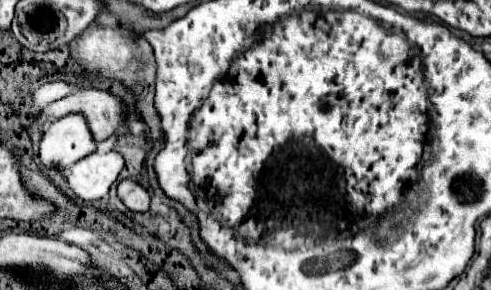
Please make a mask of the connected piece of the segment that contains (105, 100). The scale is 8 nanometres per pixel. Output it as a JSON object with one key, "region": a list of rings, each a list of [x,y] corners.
{"region":[[[76,90],[74,94],[46,106],[42,110],[42,120],[54,120],[66,114],[82,114],[86,116],[90,124],[90,132],[96,142],[108,140],[116,136],[116,130],[122,130],[124,126],[124,116],[126,116],[126,106],[124,102],[106,92],[106,90]]]}

